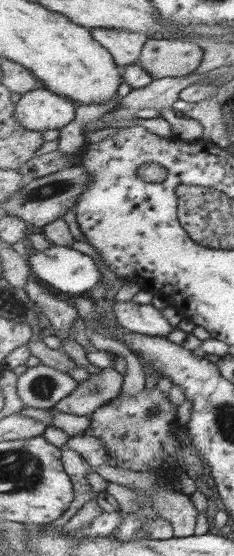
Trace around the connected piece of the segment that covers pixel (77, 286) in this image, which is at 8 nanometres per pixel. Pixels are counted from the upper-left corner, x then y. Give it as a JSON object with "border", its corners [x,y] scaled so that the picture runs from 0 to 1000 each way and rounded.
{"border":[[[231,437],[184,453],[124,448],[111,457],[111,469],[124,475],[145,496],[188,511],[209,511],[226,520],[312,532],[350,532],[436,504],[436,487],[415,477],[415,468],[393,459],[368,459],[329,448],[295,442],[239,441]]]}

